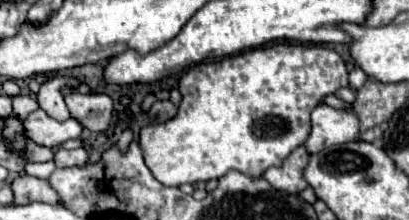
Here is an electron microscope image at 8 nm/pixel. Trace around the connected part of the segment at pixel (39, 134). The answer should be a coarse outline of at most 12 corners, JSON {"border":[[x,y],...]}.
{"border":[[43,109],[33,111],[23,127],[47,147],[59,147],[81,135],[71,117],[57,121]]}

